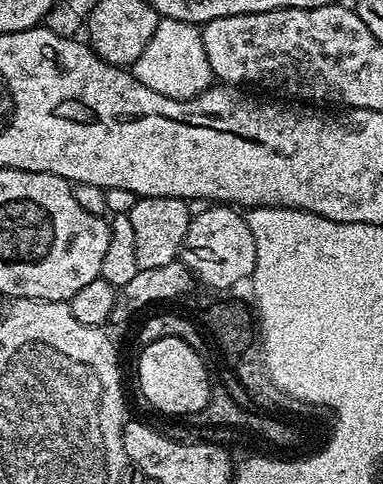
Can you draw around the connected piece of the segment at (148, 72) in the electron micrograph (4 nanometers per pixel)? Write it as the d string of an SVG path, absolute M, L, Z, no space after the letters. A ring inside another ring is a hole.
M159 18L156 33L152 33L152 41L144 45L144 53L132 64L132 74L148 89L156 89L156 93L164 93L169 99L191 99L201 91L207 91L215 82L212 69L208 65L208 53L204 53L201 30L193 23Z

